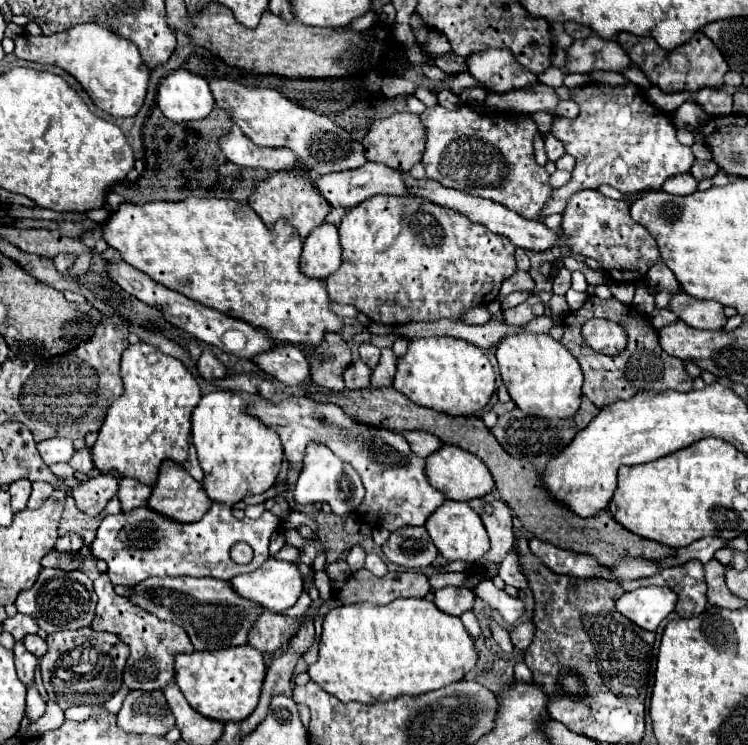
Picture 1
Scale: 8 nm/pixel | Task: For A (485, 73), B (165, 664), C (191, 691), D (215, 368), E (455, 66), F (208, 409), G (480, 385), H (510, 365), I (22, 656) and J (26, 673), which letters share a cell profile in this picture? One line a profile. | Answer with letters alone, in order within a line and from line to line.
A
B
C
D
E
F
G
H
I J

